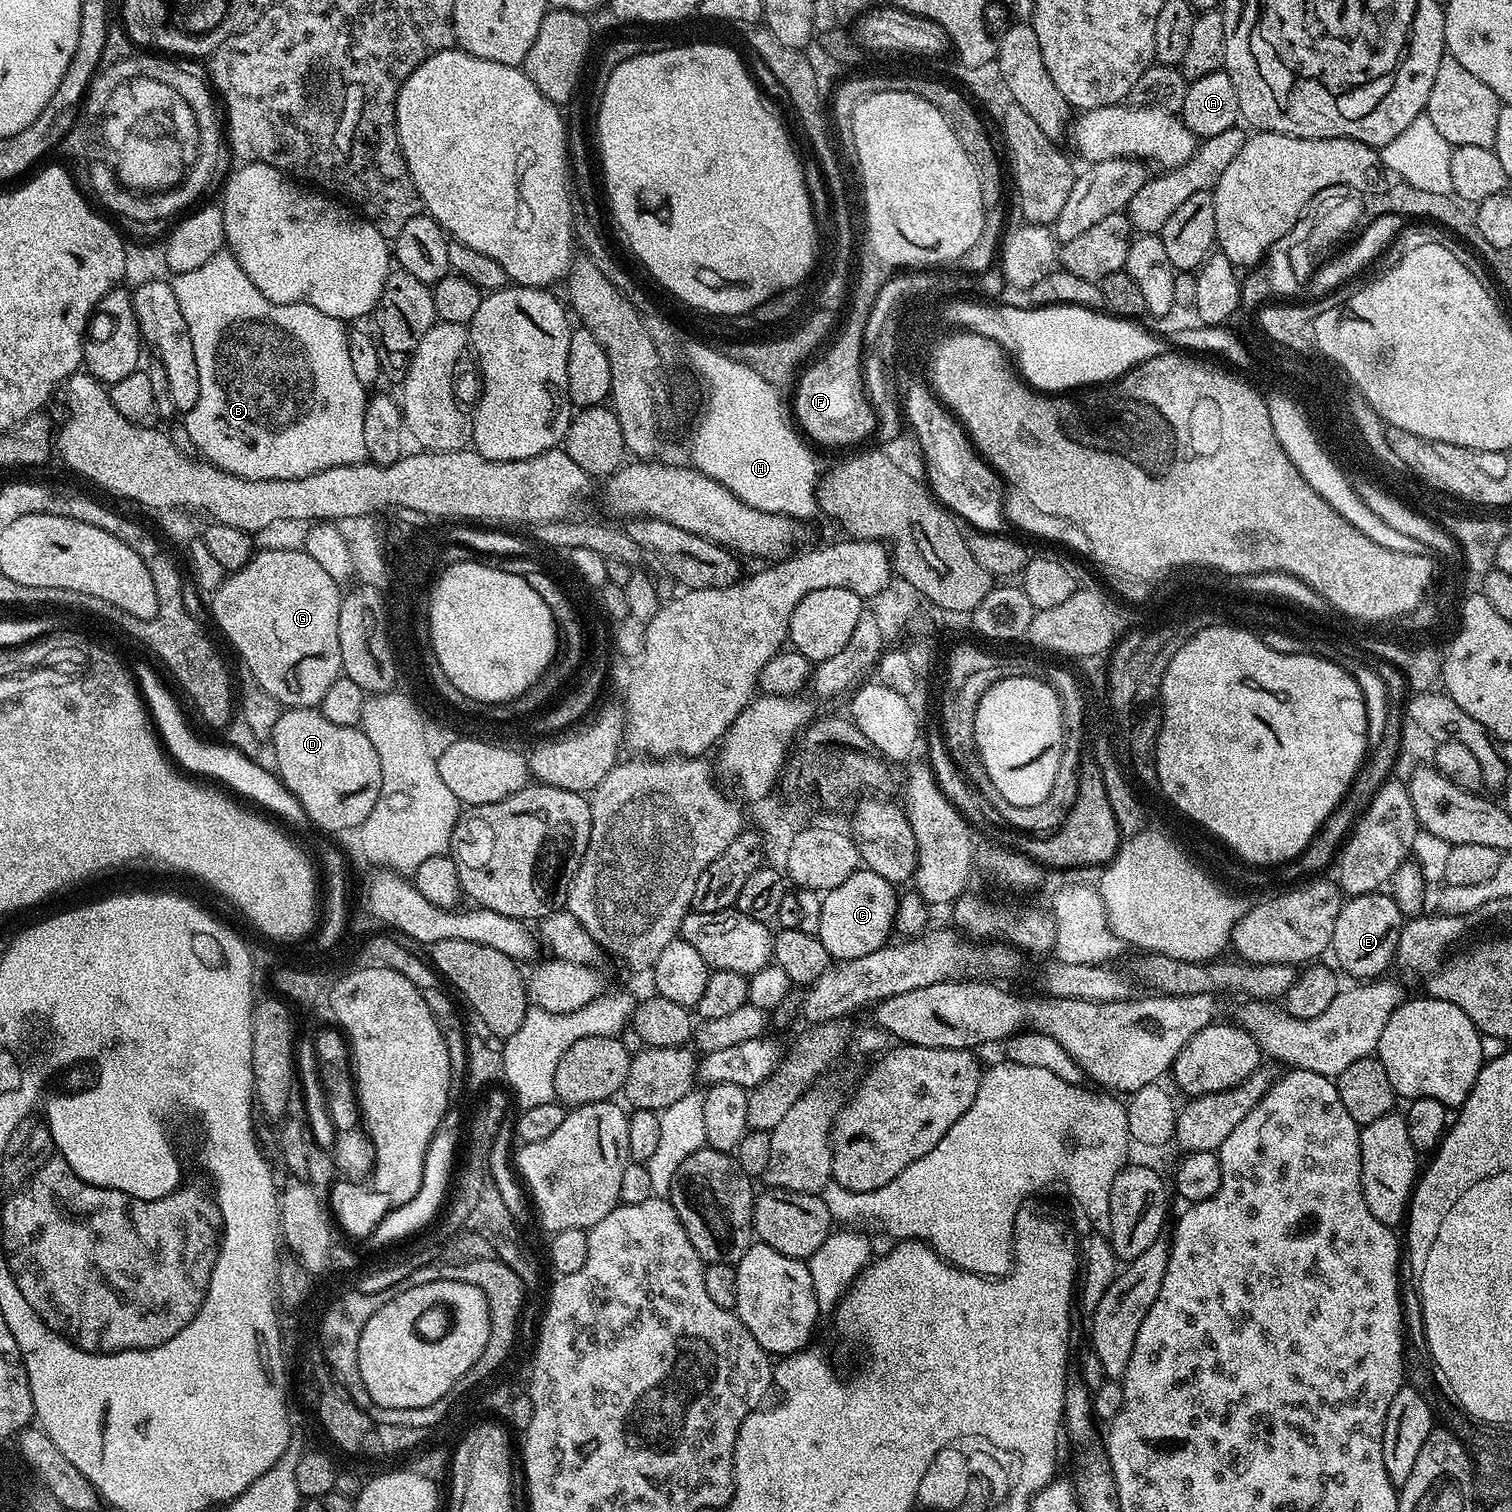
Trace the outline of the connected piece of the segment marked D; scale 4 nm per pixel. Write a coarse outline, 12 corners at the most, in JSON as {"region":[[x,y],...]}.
{"region":[[319,707],[281,711],[276,775],[324,832],[359,829],[378,750]]}

